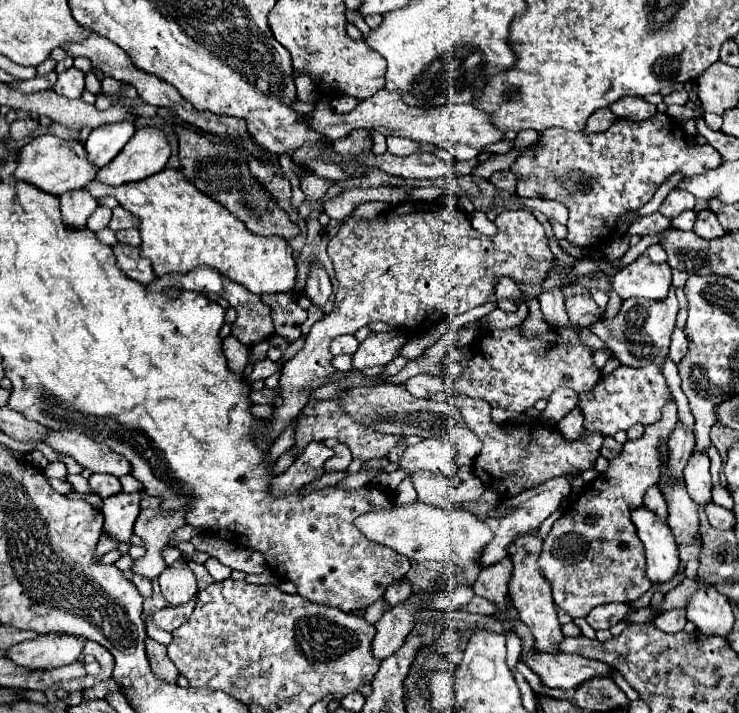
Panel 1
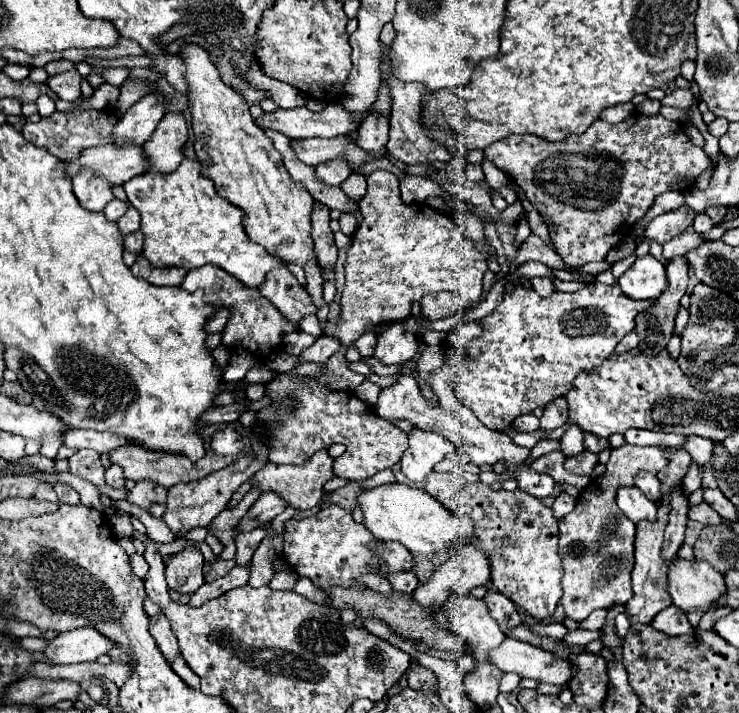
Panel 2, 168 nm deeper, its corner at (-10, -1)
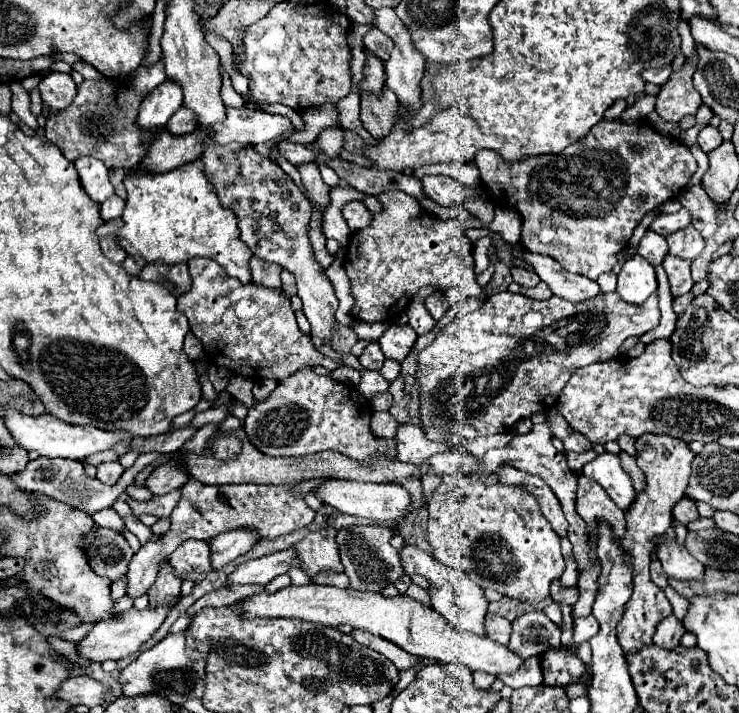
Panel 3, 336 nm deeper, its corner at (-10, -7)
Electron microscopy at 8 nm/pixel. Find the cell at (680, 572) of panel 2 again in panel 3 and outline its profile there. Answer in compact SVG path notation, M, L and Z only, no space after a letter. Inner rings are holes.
M665 536L657 540L657 558L663 564L667 578L681 582L701 582L705 578L705 566L697 562L685 546L677 542L665 542Z

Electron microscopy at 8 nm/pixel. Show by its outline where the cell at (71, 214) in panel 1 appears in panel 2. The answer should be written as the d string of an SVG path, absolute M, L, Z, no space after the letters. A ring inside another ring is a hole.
M83 168L77 176L73 176L73 192L79 198L79 204L93 212L101 212L105 204L115 198L111 192L111 184L103 180L101 174L91 172L89 168Z

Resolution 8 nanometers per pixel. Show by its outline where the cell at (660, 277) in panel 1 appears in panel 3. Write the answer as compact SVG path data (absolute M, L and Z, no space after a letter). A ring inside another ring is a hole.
M637 254L627 258L617 280L619 280L617 294L621 296L621 300L625 300L629 304L639 306L657 290L655 268L645 258L639 258Z

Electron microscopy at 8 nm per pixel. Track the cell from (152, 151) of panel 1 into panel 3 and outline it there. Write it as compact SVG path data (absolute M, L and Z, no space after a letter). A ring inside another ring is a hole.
M179 108L179 110L171 116L171 120L167 122L165 128L167 128L167 132L171 132L171 134L175 134L175 136L189 134L189 132L195 130L193 118L195 118L195 114L191 114L191 110L187 110L187 108Z

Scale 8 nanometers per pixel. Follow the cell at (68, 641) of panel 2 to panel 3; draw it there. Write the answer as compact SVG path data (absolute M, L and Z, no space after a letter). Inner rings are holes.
M159 606L157 610L137 610L137 608L129 608L125 612L125 618L121 620L109 620L109 622L97 622L93 626L93 630L81 640L77 642L77 654L89 662L105 662L105 660L119 660L125 658L133 652L139 650L139 646L143 642L147 642L151 638L151 634L163 624L163 620L167 618L171 606Z

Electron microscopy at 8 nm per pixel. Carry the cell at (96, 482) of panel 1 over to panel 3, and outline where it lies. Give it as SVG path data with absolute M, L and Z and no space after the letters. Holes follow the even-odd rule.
M105 462L105 464L97 466L97 480L107 486L117 484L121 474L123 474L123 466L119 462Z

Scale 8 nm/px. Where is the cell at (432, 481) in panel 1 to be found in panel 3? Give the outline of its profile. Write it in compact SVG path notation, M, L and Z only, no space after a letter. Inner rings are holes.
M443 476L441 484L431 494L429 502L429 534L427 540L433 548L433 554L439 562L471 574L469 578L481 588L491 588L503 596L517 600L549 600L549 588L555 580L561 578L565 570L565 560L561 554L561 538L551 530L551 524L539 510L533 494L519 486L503 484L485 484L471 482L467 476Z

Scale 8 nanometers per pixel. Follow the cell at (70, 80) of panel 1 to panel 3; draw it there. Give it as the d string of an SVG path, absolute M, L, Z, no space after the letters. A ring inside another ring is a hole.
M51 72L43 76L39 90L41 90L43 102L55 110L65 110L77 94L77 86L71 74L61 74L61 72Z

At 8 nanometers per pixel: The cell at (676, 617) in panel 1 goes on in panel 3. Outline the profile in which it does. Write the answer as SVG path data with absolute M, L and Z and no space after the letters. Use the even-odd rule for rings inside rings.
M671 614L671 616L667 616L663 622L659 622L657 632L655 632L655 636L653 636L653 642L655 642L657 646L661 646L661 648L669 648L669 650L671 650L671 648L677 648L677 646L679 646L683 634L685 634L683 624Z

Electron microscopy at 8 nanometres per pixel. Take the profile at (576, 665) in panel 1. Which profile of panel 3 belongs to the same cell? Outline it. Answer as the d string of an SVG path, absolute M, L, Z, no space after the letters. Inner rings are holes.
M319 584L289 586L275 594L261 592L251 598L245 598L241 612L245 618L281 616L281 618L299 618L299 620L307 620L307 622L317 622L323 626L349 624L353 628L367 630L375 636L387 638L393 644L397 644L399 648L403 648L415 656L431 658L431 660L437 660L443 664L457 662L457 664L469 666L471 670L481 670L481 672L489 672L495 676L519 672L519 668L523 668L523 664L525 664L525 660L521 656L517 656L517 652L513 652L509 646L503 646L485 636L477 636L477 634L471 634L465 630L455 630L433 608L427 608L427 606L415 602L413 598L401 596L401 594L387 598L387 596L381 596L375 592L363 592L363 590L351 590L351 588L341 590L335 586L319 586Z

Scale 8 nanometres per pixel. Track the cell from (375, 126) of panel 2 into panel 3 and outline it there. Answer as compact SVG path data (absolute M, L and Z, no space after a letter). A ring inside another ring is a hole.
M383 88L383 94L379 98L371 98L367 94L361 96L363 128L377 140L385 138L389 130L395 126L397 110L399 110L397 96L389 88Z

